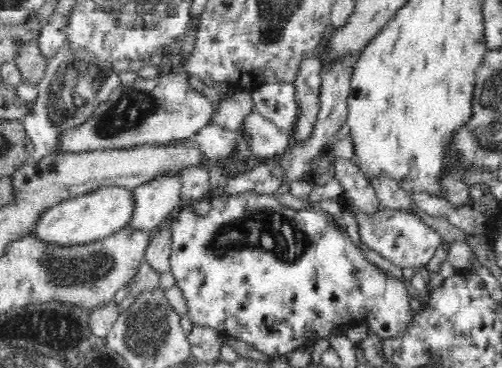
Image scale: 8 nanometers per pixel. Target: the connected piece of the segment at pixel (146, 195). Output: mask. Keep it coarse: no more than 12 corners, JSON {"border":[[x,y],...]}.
{"border":[[179,175],[132,190],[123,231],[152,234],[184,204]]}

